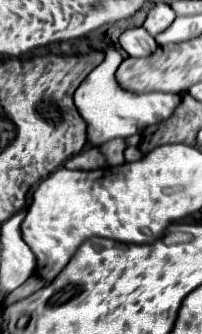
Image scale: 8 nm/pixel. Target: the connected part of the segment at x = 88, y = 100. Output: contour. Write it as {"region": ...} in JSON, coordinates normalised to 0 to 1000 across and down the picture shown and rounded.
{"region":[[[564,144],[525,150],[515,186],[485,192],[366,275],[366,305],[396,347],[436,371],[436,425],[455,437],[505,437],[515,425],[545,425],[564,413],[634,413],[683,401],[703,383],[792,371],[861,335],[861,323],[891,305],[881,281],[812,281],[812,275],[663,281],[594,263],[564,228],[594,186],[604,186],[604,168]]]}

